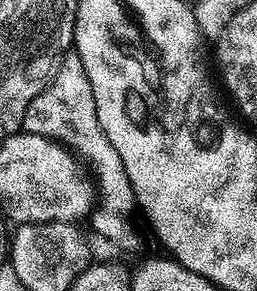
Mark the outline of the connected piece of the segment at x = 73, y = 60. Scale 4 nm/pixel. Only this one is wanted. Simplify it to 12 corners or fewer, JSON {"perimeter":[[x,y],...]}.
{"perimeter":[[77,52],[28,104],[22,130],[90,161],[94,226],[134,238],[134,185],[96,116]]}

